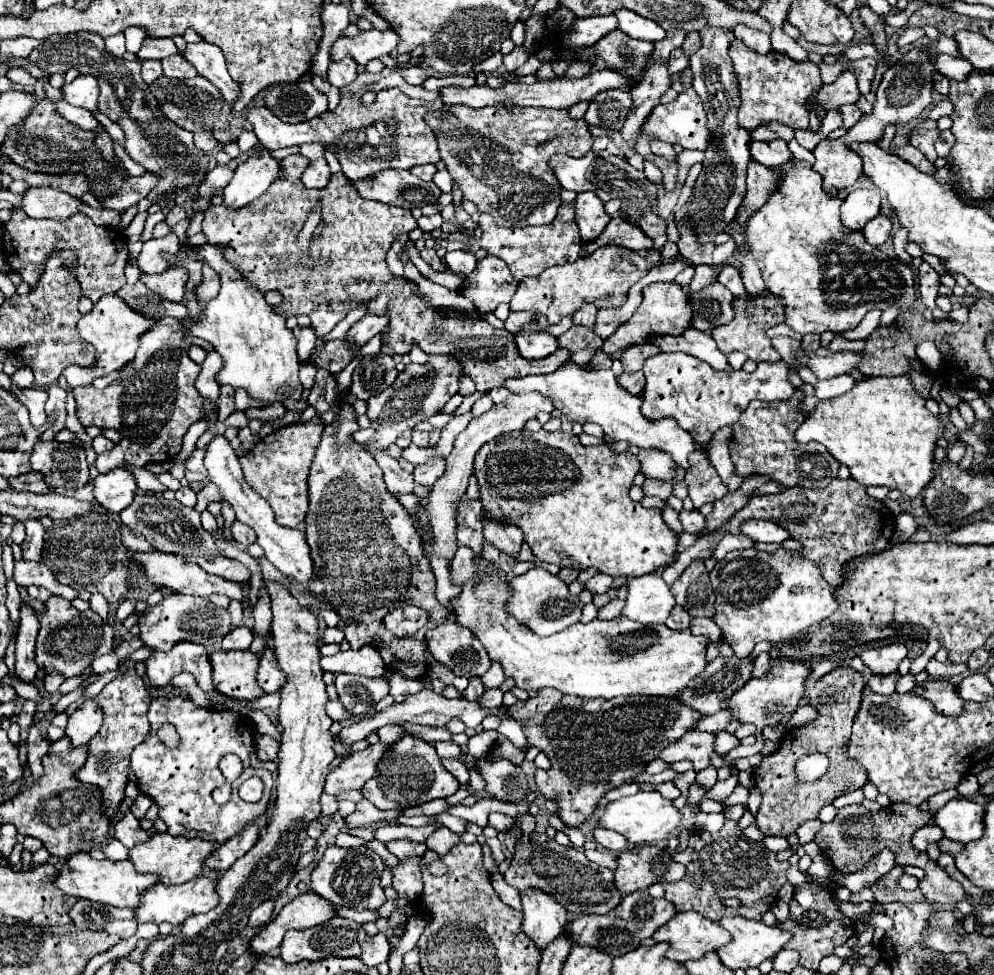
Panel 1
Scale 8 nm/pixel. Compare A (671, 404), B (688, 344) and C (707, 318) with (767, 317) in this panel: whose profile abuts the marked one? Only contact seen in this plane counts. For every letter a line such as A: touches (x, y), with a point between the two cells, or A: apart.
A: touches (769, 362)
B: touches (716, 344)
C: touches (728, 321)

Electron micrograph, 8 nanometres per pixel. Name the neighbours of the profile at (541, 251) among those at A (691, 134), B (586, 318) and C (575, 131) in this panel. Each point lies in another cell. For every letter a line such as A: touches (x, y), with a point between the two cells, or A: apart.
A: apart
B: apart
C: touches (507, 226)

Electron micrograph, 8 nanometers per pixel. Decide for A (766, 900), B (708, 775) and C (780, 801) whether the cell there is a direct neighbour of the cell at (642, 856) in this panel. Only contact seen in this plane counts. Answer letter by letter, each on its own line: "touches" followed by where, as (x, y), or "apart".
A: touches (683, 865)
B: apart
C: apart

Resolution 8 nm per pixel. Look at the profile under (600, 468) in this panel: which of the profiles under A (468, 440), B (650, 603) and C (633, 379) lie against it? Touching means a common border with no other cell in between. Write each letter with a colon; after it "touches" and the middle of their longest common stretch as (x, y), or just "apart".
A: touches (489, 442)
B: touches (642, 575)
C: apart

